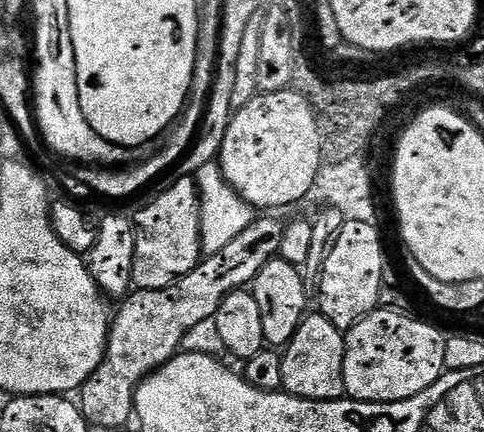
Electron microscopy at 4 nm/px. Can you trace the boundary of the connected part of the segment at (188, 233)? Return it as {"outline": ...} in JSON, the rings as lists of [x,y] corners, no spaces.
{"outline":[[[178,177],[178,182],[173,182],[154,202],[149,202],[135,217],[135,229],[137,231],[137,239],[135,240],[135,260],[133,261],[133,286],[138,290],[158,290],[159,288],[167,288],[171,284],[175,284],[175,280],[179,280],[183,276],[187,276],[187,272],[191,272],[201,261],[203,255],[201,252],[201,198],[197,194],[197,183],[192,177]]]}

